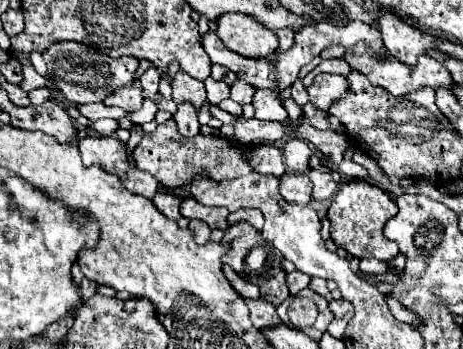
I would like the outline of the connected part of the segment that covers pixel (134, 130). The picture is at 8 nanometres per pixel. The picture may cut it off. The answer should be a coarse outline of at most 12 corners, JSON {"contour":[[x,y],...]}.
{"contour":[[140,125],[130,129],[130,139],[126,143],[129,163],[135,166],[133,150],[144,135]]}

